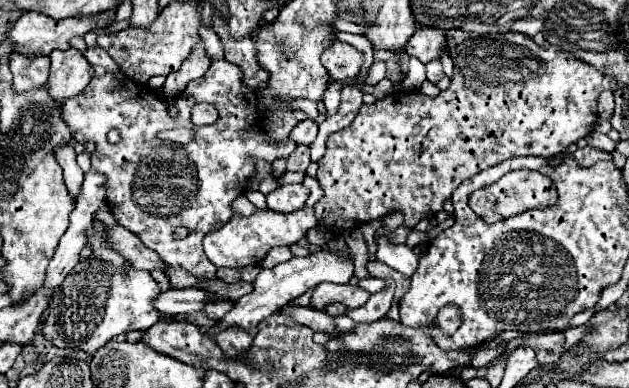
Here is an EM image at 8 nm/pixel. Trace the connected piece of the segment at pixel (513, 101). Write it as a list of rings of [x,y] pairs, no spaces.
[[[450,30],[446,32],[448,36],[448,54],[454,60],[454,78],[452,84],[446,92],[440,92],[436,98],[428,98],[422,92],[394,92],[390,96],[386,96],[384,100],[376,100],[372,106],[362,104],[360,112],[356,114],[356,118],[352,120],[350,126],[346,126],[344,130],[338,130],[334,134],[330,134],[328,138],[328,148],[326,154],[318,160],[318,182],[324,190],[324,198],[314,206],[316,216],[318,216],[318,224],[326,230],[352,230],[356,226],[360,226],[364,220],[376,220],[382,218],[390,212],[404,212],[404,226],[406,228],[414,228],[420,220],[424,218],[432,218],[438,210],[442,210],[442,204],[446,198],[452,196],[452,192],[456,190],[456,186],[462,184],[462,180],[478,174],[484,168],[496,166],[502,160],[514,158],[514,156],[554,156],[560,154],[562,150],[566,150],[570,144],[576,144],[580,138],[588,136],[594,130],[594,124],[598,120],[598,112],[596,112],[596,100],[600,96],[600,92],[604,90],[602,82],[604,82],[604,74],[598,72],[594,66],[578,60],[576,56],[572,56],[570,52],[562,50],[560,46],[552,46],[548,44],[542,36],[530,38],[530,36],[522,36],[516,32],[508,32],[502,36],[470,36],[468,32],[462,30]]]

